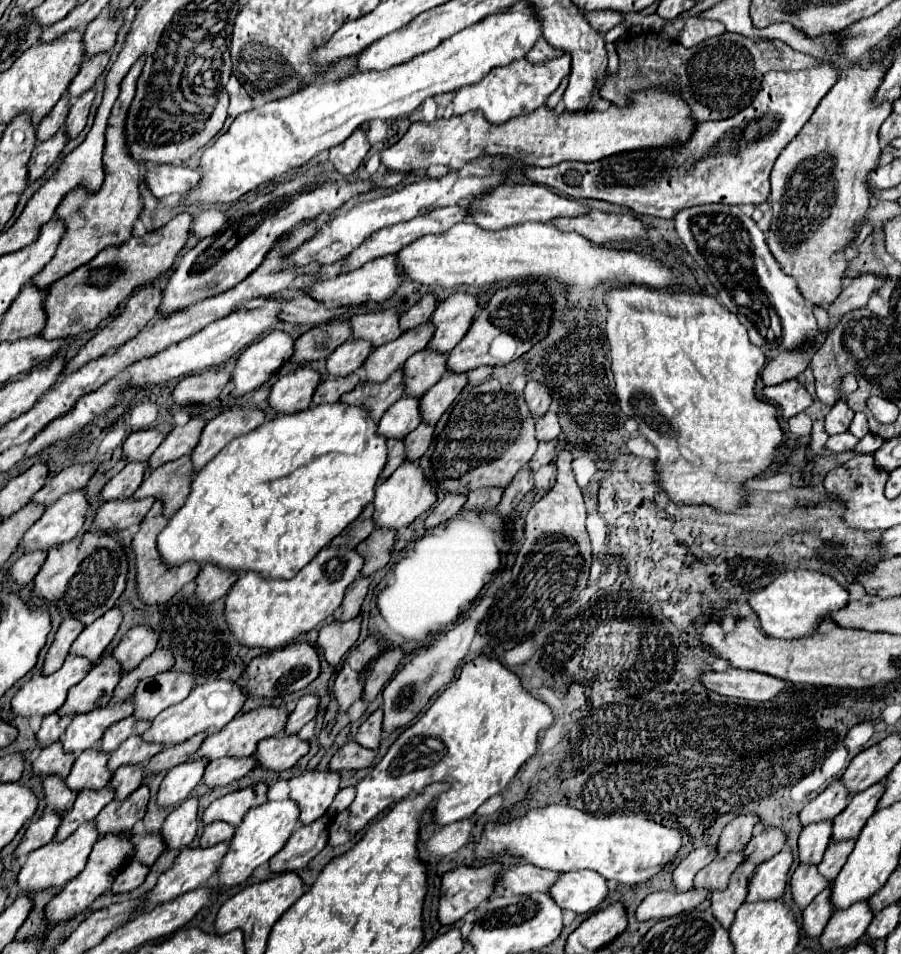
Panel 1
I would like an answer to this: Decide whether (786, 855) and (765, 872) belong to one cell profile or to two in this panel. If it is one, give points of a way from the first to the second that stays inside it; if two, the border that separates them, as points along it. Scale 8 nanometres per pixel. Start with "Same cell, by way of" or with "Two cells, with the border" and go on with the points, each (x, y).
Same cell, by way of (770, 866)

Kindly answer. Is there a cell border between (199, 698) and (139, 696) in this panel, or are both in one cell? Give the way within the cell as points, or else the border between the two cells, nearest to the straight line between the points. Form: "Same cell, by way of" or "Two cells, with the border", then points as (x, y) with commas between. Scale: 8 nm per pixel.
Two cells, with the border (151, 722), (164, 709), (186, 699), (192, 692), (195, 684)

